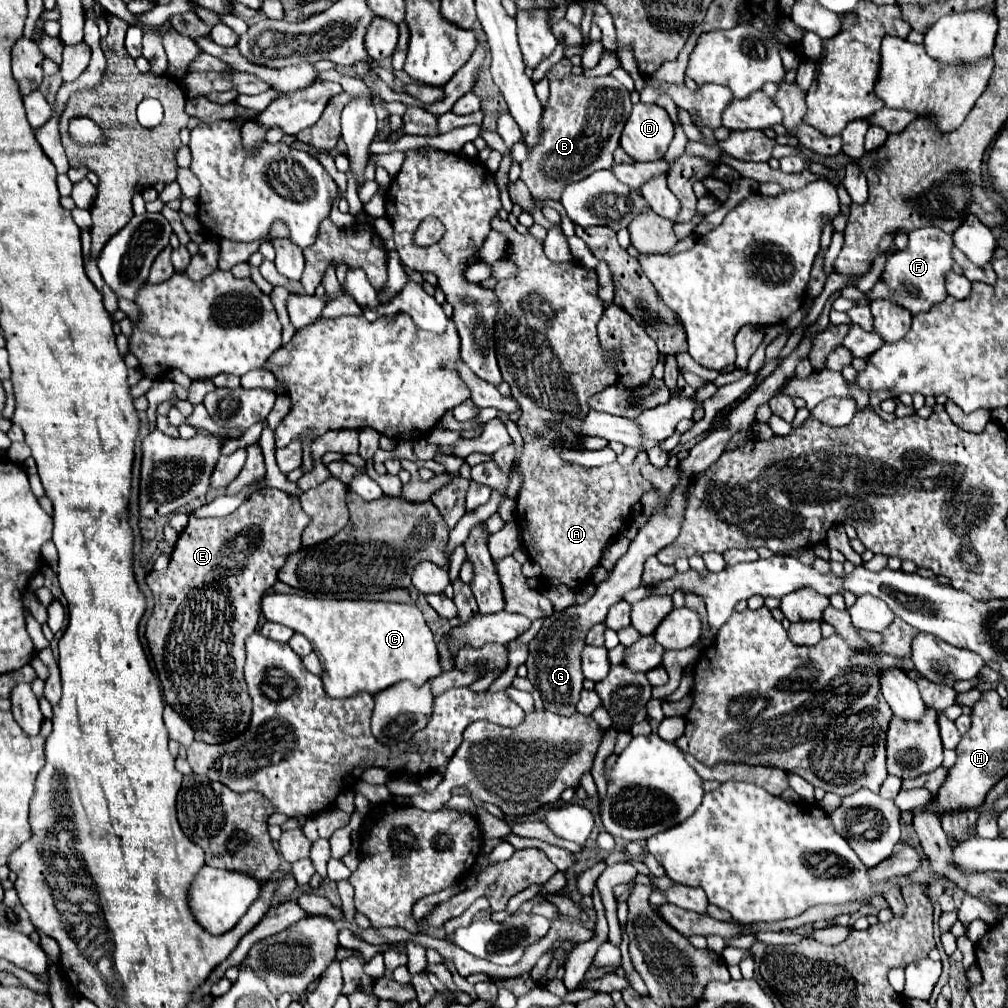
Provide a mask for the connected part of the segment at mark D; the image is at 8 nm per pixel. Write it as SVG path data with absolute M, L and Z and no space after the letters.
M636 103L620 137L620 147L634 161L662 159L674 137L674 125L660 105Z

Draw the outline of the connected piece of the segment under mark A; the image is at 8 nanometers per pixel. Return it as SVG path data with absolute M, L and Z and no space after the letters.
M494 219L492 229L502 231L508 241L514 245L510 259L520 267L518 277L498 281L494 293L502 303L502 311L498 313L496 323L496 357L502 371L504 381L512 387L512 397L522 407L522 417L518 419L518 429L524 439L522 455L512 463L512 471L518 471L522 477L522 485L518 491L518 509L516 521L522 531L522 543L528 551L528 557L538 563L541 576L550 585L566 585L576 589L588 581L590 571L598 565L602 551L610 541L614 541L624 525L630 523L632 507L640 501L640 497L650 491L650 483L640 475L640 465L646 463L646 453L638 453L632 465L622 467L602 465L602 467L582 467L562 459L562 451L584 451L580 441L582 433L570 431L566 425L568 419L584 419L592 409L588 399L602 389L618 383L616 363L620 355L614 349L604 349L598 339L596 325L604 313L604 303L598 299L598 279L594 269L586 269L580 263L554 263L544 255L542 241L532 235L520 235L508 221Z

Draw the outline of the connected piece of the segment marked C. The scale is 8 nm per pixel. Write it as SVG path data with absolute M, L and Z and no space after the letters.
M272 587L261 601L261 612L268 621L282 623L312 641L313 651L322 661L322 675L328 675L321 679L330 697L350 697L360 691L374 695L398 681L412 681L416 687L422 687L442 673L432 631L414 603L334 599L322 593L311 594L307 597L276 593Z

